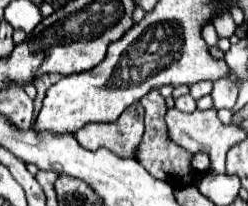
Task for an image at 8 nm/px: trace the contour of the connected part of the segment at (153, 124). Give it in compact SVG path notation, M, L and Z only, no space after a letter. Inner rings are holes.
M154 89L150 91L148 95L144 95L140 99L144 111L146 111L146 133L142 137L142 143L136 147L134 151L134 157L158 179L162 181L168 181L176 187L182 187L182 185L192 185L196 179L198 179L198 173L192 169L190 161L192 161L192 153L178 147L170 137L168 137L168 131L166 131L166 125L164 125L164 115L168 111L166 103L164 103L164 97Z

